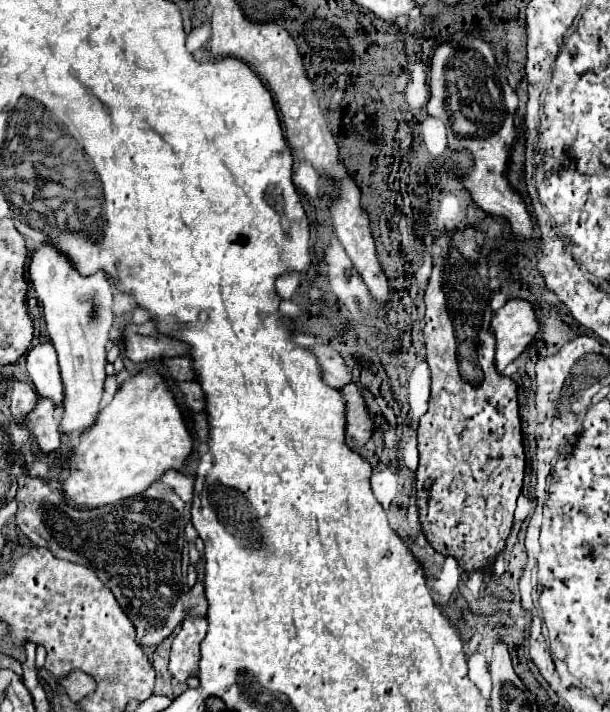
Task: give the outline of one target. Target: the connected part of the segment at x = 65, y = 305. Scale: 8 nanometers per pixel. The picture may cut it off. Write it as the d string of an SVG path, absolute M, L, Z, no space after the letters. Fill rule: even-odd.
M40 246L32 254L28 272L44 308L48 338L58 352L66 392L62 428L66 434L88 430L100 412L100 398L104 392L106 344L110 342L108 332L112 326L112 282L104 276L104 272L82 278L52 246Z

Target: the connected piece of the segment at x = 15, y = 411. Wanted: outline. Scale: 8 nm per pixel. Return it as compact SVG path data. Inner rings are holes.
M14 380L14 390L12 390L12 400L10 400L10 412L12 416L20 422L36 404L38 396L34 392L34 388L26 382L18 382Z

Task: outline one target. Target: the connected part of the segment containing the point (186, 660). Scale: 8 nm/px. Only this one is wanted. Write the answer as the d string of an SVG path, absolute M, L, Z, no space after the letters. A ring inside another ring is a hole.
M188 618L184 620L178 636L172 644L170 654L170 674L178 682L186 682L188 676L198 674L200 642L206 636L206 618Z

